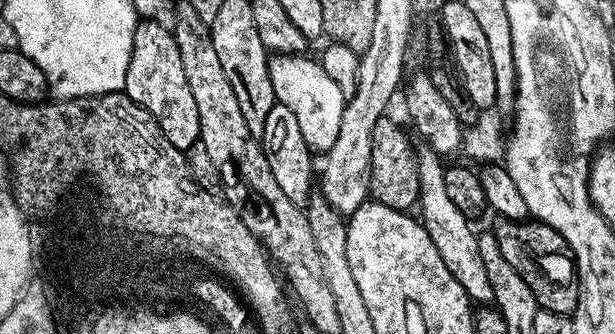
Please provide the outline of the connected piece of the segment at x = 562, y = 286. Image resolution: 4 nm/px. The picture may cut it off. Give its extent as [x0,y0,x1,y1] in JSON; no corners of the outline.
[492,218,578,317]

